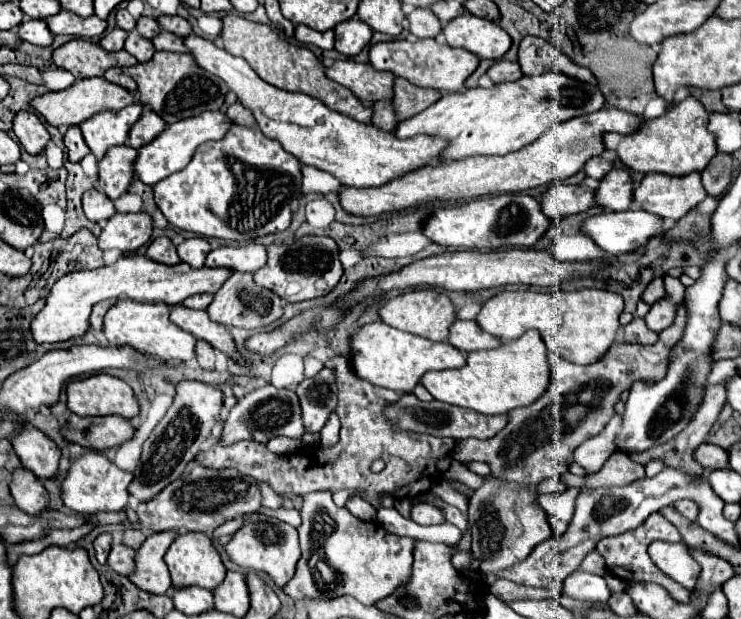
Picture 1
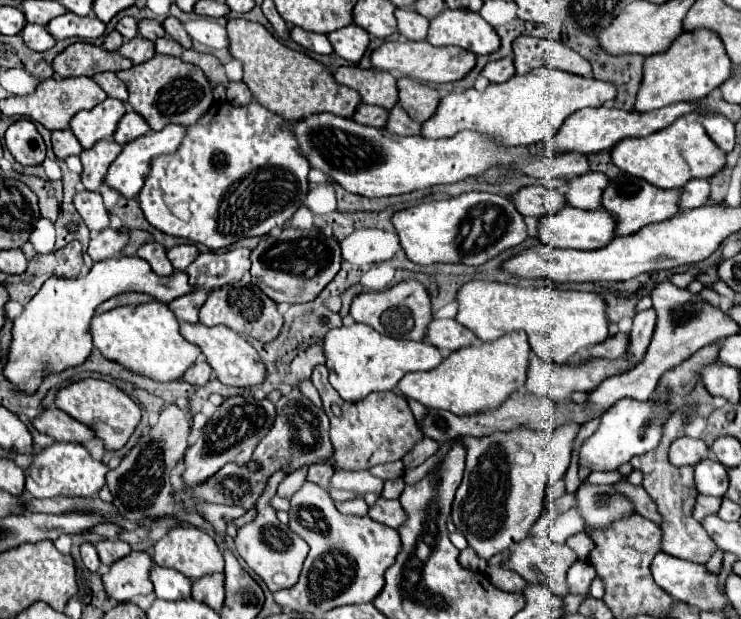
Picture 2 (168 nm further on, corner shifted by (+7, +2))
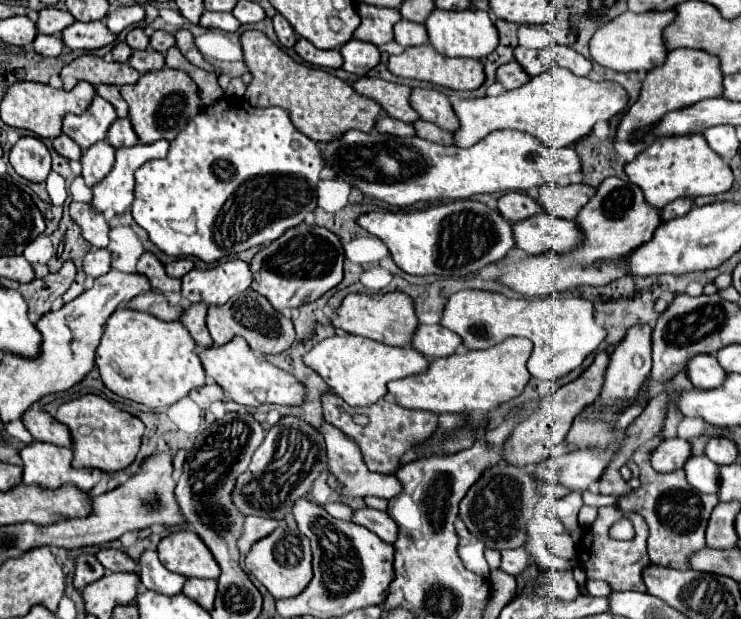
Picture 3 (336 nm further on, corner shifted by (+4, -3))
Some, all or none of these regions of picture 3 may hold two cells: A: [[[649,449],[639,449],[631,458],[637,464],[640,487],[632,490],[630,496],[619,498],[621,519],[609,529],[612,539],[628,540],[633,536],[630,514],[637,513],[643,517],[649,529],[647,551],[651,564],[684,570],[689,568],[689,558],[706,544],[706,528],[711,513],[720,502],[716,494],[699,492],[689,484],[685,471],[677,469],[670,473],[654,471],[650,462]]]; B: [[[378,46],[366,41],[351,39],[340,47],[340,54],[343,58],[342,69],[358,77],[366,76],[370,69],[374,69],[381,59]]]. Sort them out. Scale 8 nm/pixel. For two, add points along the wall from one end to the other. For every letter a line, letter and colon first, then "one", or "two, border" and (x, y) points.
A: one
B: one

